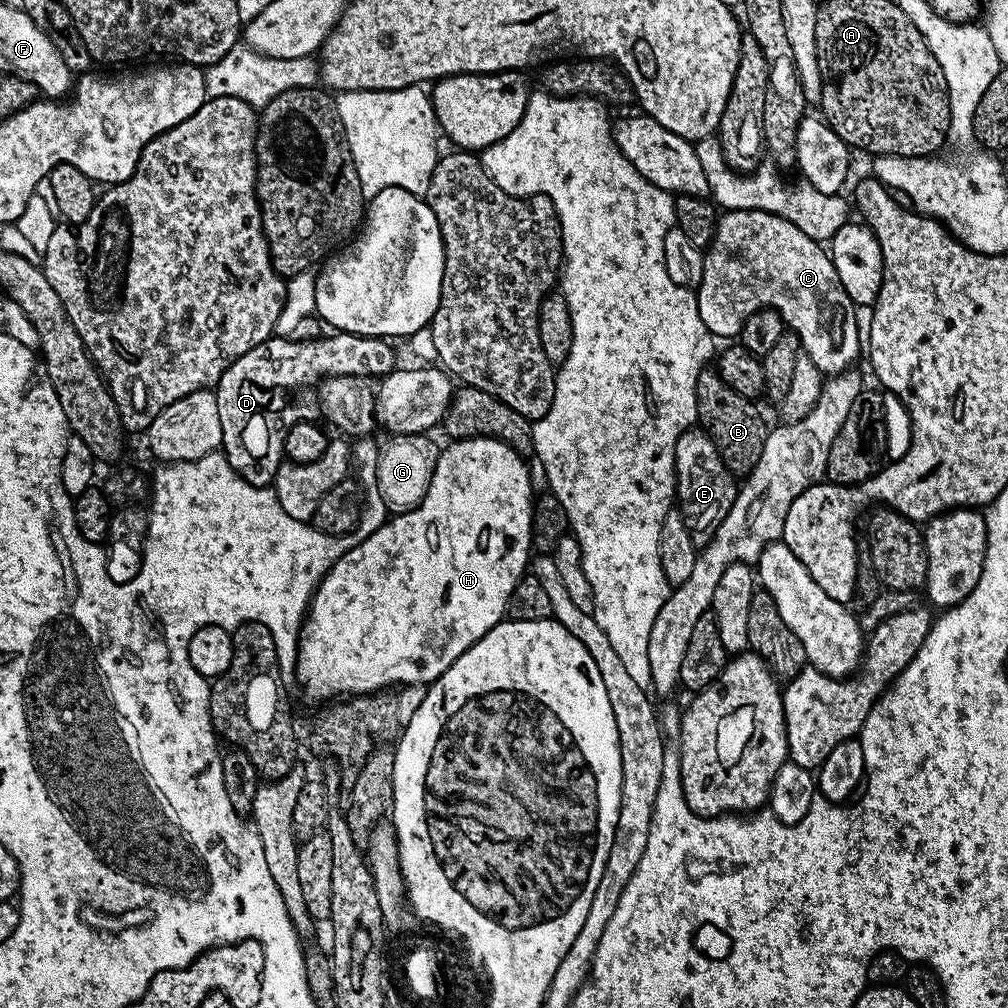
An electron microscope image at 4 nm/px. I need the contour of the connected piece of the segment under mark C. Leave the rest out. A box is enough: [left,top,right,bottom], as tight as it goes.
[695,209,862,374]

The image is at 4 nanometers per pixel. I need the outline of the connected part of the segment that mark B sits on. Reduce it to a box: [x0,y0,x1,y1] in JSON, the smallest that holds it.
[696,370,770,478]

